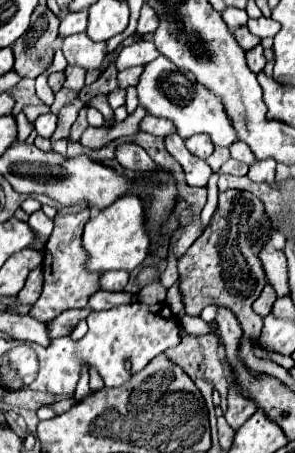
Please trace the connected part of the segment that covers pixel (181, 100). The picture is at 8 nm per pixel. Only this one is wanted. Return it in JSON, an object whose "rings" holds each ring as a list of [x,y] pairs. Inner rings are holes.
{"rings":[[[159,55],[155,61],[145,65],[145,71],[137,85],[139,103],[147,109],[151,115],[165,117],[175,123],[177,133],[181,139],[189,139],[199,133],[207,133],[217,147],[231,147],[237,141],[237,133],[225,113],[223,101],[217,99],[207,87],[203,87],[191,71],[183,71],[175,67],[169,59]]]}

